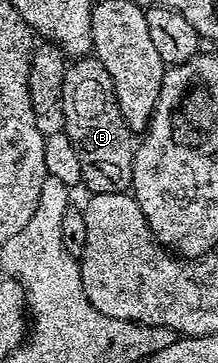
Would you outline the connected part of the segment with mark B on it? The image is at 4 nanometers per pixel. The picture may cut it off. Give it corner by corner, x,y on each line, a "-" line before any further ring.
85,56
68,62
68,71
62,80
62,96
58,114
64,117
62,130
68,134
70,143
78,154
81,165
81,183
89,186
92,194
123,194
131,191
134,164
134,131
126,124
122,116
122,108
118,108
118,96
114,92
114,80
110,80
110,72
102,68
100,61
94,56

